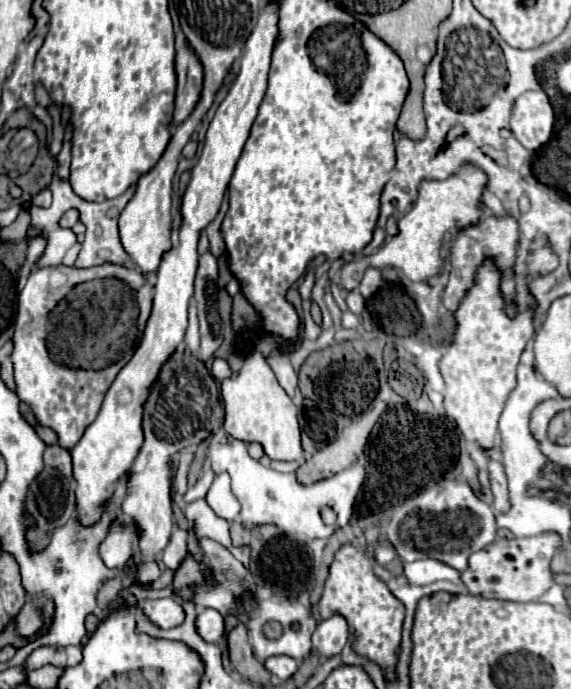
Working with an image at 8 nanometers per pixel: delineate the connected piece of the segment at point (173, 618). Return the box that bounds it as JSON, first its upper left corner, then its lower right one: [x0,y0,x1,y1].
[138,597,184,629]

